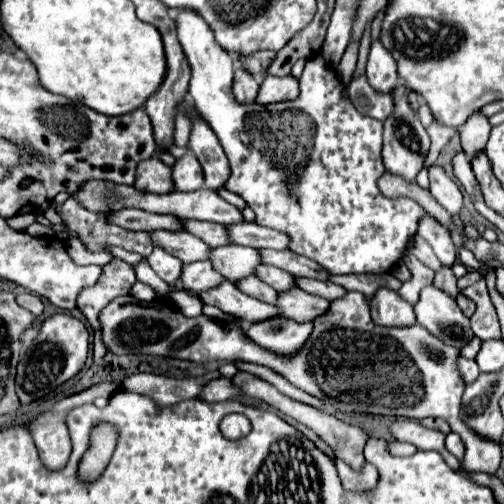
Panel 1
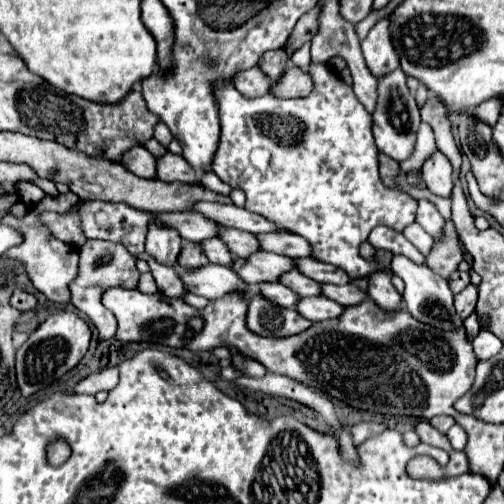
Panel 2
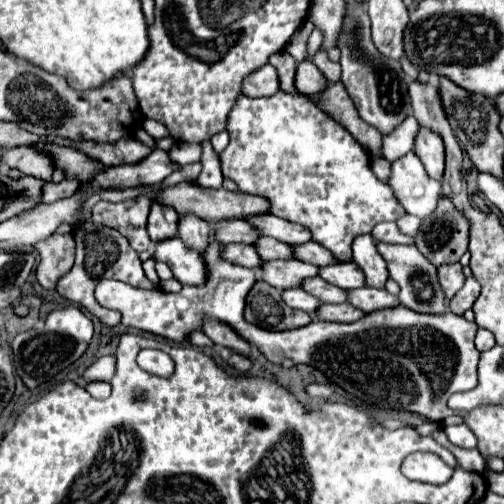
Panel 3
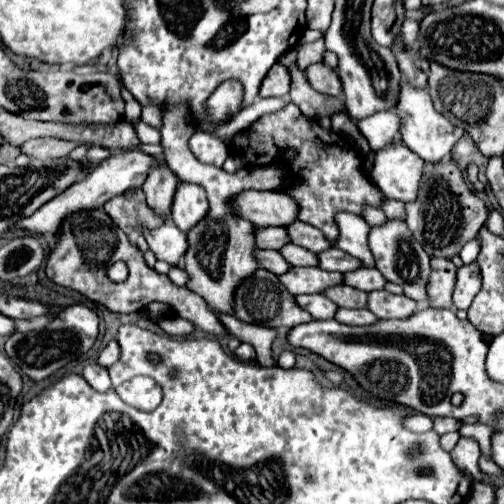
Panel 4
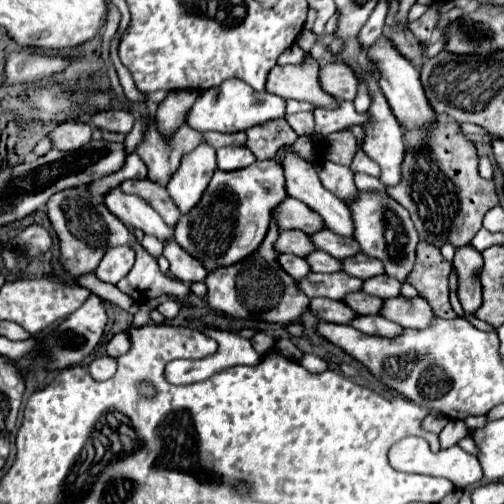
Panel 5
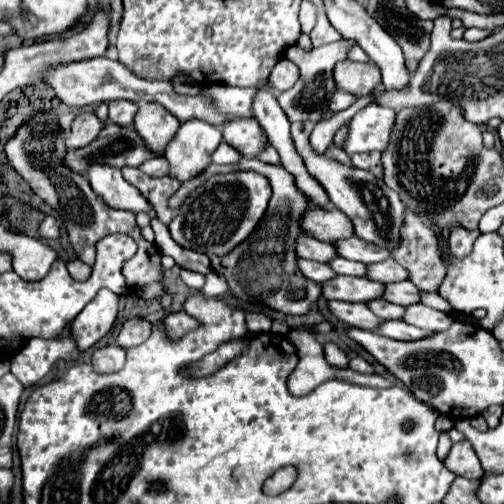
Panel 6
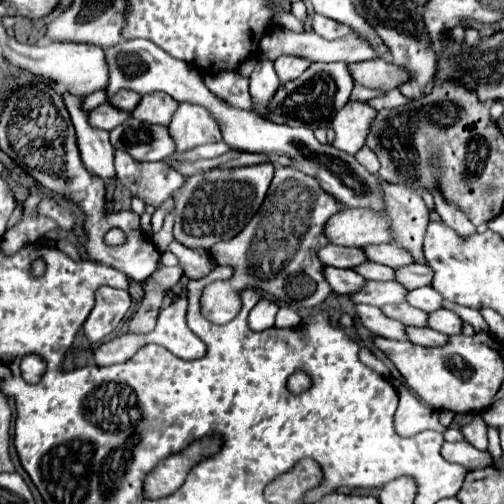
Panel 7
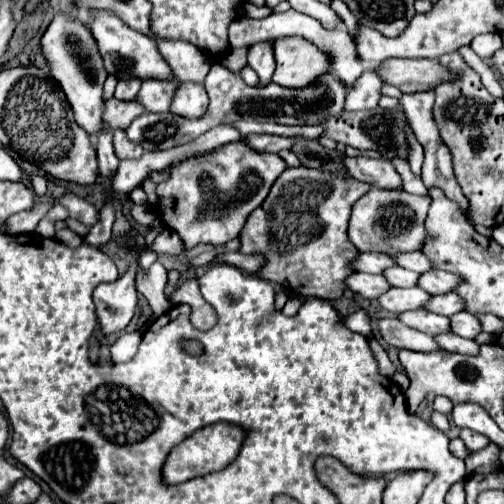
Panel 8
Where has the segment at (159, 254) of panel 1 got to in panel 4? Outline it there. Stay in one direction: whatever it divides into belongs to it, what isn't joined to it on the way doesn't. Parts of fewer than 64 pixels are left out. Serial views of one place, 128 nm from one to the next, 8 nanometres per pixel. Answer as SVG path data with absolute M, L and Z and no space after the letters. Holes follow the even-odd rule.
M162 164L162 166L150 168L142 190L146 194L148 204L156 212L160 212L160 214L168 212L170 214L170 206L172 206L172 196L176 192L176 184L178 184L176 174L166 164Z

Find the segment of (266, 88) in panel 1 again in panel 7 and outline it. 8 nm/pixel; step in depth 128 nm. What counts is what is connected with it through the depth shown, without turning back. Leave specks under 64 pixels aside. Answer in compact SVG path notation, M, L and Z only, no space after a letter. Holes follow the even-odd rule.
M386 58L366 60L350 66L350 72L356 82L360 82L366 88L378 88L378 90L394 90L400 88L404 82L410 80L410 72L388 62Z

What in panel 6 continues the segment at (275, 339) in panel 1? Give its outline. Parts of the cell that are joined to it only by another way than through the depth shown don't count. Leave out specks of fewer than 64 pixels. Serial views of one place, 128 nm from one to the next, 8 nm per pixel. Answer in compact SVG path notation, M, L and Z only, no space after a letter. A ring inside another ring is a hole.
M244 158L238 164L215 166L210 164L197 178L183 183L169 200L169 207L178 210L182 200L200 184L206 181L207 175L228 173L234 171L253 170L264 174L272 184L272 198L268 202L266 214L258 222L256 230L234 250L230 250L224 256L210 256L212 268L228 278L228 284L232 288L232 294L244 302L256 302L256 304L268 304L274 310L280 310L284 314L308 314L310 306L322 296L320 284L302 278L302 272L296 264L296 240L304 232L300 222L306 210L314 208L312 200L304 196L296 188L296 180L290 172L286 172L284 166L272 166L264 164L257 158ZM290 286L302 286L302 288L290 288Z

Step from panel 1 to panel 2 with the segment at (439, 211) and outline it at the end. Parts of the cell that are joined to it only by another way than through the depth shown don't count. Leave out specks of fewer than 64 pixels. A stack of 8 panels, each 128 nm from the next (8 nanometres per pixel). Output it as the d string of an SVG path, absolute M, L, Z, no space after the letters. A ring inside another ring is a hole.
M378 152L378 162L380 162L380 176L382 176L384 184L388 184L392 188L394 186L394 178L398 174L398 164L390 156L386 156L382 152Z

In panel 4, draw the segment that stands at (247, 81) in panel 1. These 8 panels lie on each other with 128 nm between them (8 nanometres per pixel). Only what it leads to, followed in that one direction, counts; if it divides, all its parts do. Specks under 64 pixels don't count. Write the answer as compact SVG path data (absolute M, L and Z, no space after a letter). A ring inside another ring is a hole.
M274 64L268 72L268 76L264 78L264 84L260 86L260 96L268 98L268 96L288 96L290 92L290 70L282 64Z

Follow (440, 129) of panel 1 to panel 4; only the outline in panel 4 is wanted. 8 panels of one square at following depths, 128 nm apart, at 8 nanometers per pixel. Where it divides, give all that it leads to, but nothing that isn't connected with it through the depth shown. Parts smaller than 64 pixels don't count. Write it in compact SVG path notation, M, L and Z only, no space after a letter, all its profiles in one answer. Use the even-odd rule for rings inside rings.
M390 110L376 112L376 114L368 116L368 118L358 120L358 128L368 138L372 150L382 148L384 144L390 144L390 142L394 142L398 138L396 114L390 112Z

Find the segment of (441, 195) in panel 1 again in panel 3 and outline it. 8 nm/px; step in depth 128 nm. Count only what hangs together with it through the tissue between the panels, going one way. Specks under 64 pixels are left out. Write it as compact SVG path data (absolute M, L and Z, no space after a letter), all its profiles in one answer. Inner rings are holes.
M420 126L416 140L414 140L414 152L424 162L428 176L442 180L444 174L444 140L438 132Z

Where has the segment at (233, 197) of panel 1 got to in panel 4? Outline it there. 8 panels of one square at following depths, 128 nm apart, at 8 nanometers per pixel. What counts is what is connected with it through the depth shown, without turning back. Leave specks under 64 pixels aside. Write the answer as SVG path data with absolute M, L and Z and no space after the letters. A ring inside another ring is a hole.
M194 132L192 140L190 140L190 148L192 148L194 156L200 158L200 162L214 164L214 166L222 166L230 152L224 142L220 142L214 136L208 136L206 132Z

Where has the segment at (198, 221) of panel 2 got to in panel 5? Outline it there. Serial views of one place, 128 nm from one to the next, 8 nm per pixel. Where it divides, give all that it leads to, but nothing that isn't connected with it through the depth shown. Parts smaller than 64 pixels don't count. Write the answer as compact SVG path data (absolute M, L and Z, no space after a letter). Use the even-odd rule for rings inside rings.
M282 230L276 242L276 250L278 252L288 252L294 256L308 256L316 250L316 246L312 244L310 236L304 232L296 232L296 230Z

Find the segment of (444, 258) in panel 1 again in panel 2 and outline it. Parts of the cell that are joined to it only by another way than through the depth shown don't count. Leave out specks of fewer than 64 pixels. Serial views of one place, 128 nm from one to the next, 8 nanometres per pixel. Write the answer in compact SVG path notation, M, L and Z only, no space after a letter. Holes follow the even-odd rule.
M420 198L420 200L418 200L416 222L418 222L428 234L432 234L432 238L440 238L440 236L442 236L444 218L440 216L440 212L436 210L436 206L434 206L430 200L426 200L426 198Z

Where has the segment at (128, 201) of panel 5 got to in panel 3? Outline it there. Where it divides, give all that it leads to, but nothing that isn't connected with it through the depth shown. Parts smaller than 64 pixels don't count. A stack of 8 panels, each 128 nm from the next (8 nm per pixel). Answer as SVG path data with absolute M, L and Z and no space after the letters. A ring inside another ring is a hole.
M178 236L166 238L154 244L154 260L166 262L176 280L182 284L202 284L206 276L204 260L200 260L198 252L188 248Z

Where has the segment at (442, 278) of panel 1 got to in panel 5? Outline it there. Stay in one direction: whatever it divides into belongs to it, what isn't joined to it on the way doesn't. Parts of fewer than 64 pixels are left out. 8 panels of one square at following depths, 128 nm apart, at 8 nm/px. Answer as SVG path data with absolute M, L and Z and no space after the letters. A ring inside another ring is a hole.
M438 116L430 128L404 132L404 142L406 150L402 162L402 180L396 186L386 186L386 192L410 212L410 218L422 240L428 240L436 246L442 246L444 242L452 242L454 246L468 244L482 228L484 214L498 204L494 180L486 180L478 172L478 152L474 142L470 142L460 132L460 124L456 120L450 120L450 116Z

